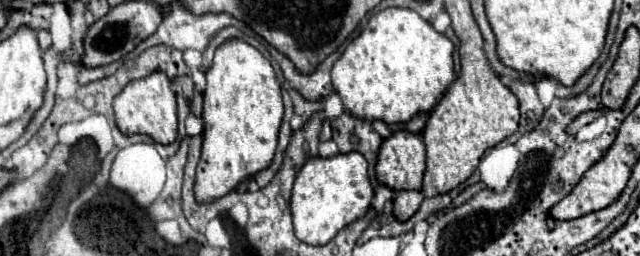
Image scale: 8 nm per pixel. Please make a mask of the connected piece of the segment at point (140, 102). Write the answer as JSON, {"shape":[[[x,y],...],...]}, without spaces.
{"shape":[[[154,71],[148,77],[130,81],[114,97],[114,115],[116,115],[116,125],[124,135],[144,133],[162,145],[176,141],[176,135],[178,135],[178,131],[176,131],[176,127],[178,127],[176,95],[170,87],[170,79],[162,71]]]}

